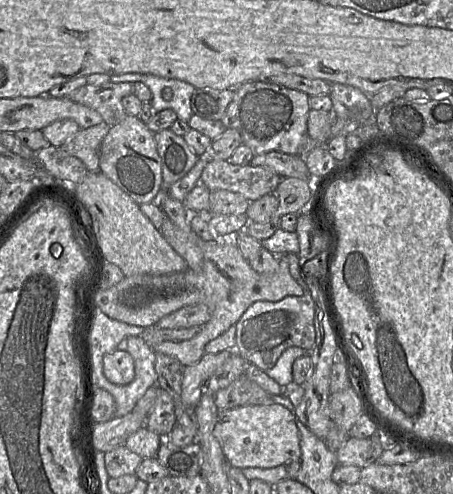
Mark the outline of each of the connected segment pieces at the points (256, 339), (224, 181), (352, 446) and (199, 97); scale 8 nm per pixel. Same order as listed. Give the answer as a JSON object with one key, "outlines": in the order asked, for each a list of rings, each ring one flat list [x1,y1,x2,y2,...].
{"outlines":[[[309,292,304,295,287,296,278,302,258,301,241,316,236,326,235,351,247,362,263,371,271,369,283,351,300,347,309,353,316,339,314,327,315,302]],[[205,158,205,166,199,178,199,184,205,185,210,191,224,189,242,194,251,202,259,199,264,195,274,192,282,178,285,177,281,177,275,170,266,166,235,165,232,164,229,160]],[[349,437,336,452,339,465,363,468,374,463,383,453,383,447,370,438]],[[198,89,191,97,193,114,208,120,221,120,234,98,235,89]]]}

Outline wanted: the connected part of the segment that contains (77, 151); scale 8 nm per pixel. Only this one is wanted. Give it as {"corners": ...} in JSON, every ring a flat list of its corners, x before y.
{"corners":[[102,122,87,129,80,129,61,148,80,159,89,172,100,172,100,147,110,127]]}

